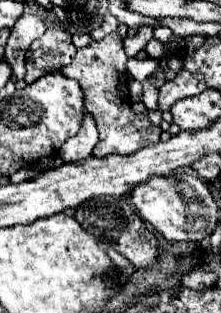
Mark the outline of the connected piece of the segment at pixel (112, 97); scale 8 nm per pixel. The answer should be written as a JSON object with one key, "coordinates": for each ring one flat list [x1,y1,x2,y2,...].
{"coordinates":[[111,33,101,41,91,41,91,45,77,49,73,61,61,69,65,77,79,81,83,89,85,109,95,117,99,129,99,143,95,147,95,157,107,155,131,155,141,147,153,145,159,139,161,127,155,127,147,115,137,115,127,101,127,53,123,49,123,39,119,33]]}

